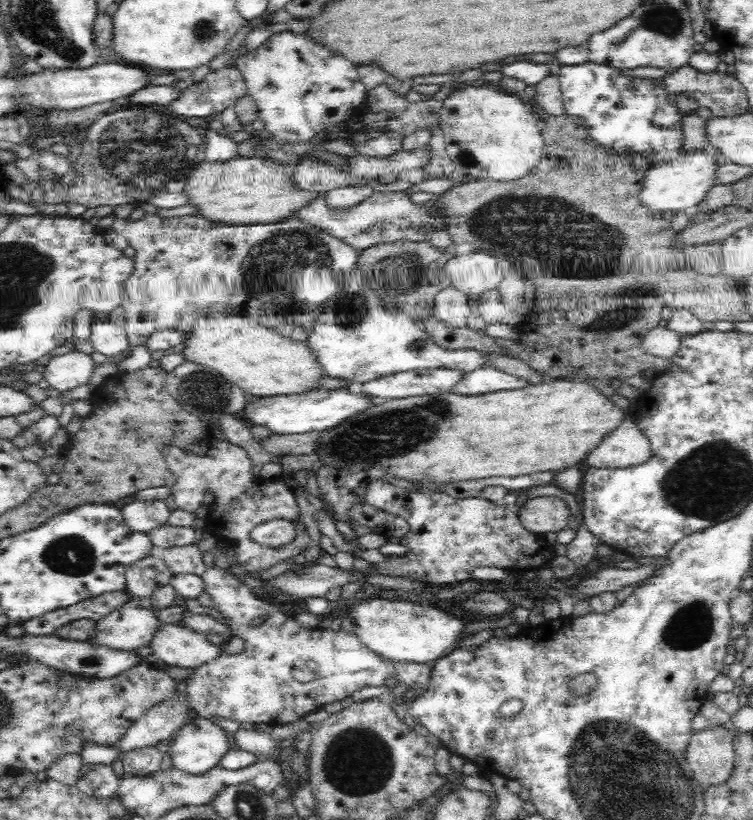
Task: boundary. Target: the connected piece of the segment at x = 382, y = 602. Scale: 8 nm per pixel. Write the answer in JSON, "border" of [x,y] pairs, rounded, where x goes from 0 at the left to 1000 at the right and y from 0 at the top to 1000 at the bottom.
{"border":[[[490,728],[458,749],[470,755],[471,773],[479,783],[510,804],[523,807],[570,810],[591,800],[615,780],[618,761],[596,748],[543,732]]]}

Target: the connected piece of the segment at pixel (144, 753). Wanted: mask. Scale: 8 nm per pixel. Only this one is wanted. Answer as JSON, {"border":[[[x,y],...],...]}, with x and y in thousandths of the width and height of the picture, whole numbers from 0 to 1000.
{"border":[[[193,910],[170,915],[158,924],[165,933],[165,945],[177,948],[197,946],[212,940],[218,920],[207,910]]]}

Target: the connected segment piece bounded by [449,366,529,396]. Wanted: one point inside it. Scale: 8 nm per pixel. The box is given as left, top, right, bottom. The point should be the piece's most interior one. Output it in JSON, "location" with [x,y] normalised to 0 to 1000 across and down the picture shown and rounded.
{"location":[651,462]}

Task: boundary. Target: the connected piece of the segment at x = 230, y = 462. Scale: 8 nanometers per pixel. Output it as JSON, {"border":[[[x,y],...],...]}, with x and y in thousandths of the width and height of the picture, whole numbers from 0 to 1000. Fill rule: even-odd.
{"border":[[[282,538],[280,548],[271,556],[226,544],[220,549],[220,560],[226,576],[232,580],[232,589],[224,594],[224,604],[231,609],[234,620],[258,626],[267,616],[271,600],[279,598],[284,609],[275,616],[274,648],[295,662],[313,666],[317,687],[327,695],[359,693],[388,678],[398,678],[412,666],[414,659],[406,640],[398,634],[398,620],[384,587],[376,580],[340,582],[335,577],[335,560],[320,544],[303,538]],[[367,633],[389,639],[392,652],[386,660],[364,668],[343,663],[332,655],[332,649],[343,639]]]}

